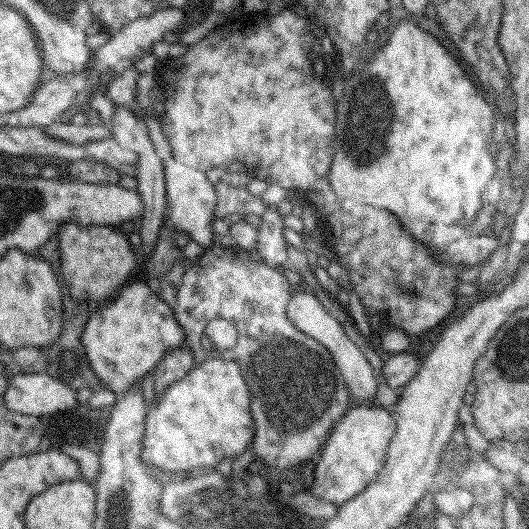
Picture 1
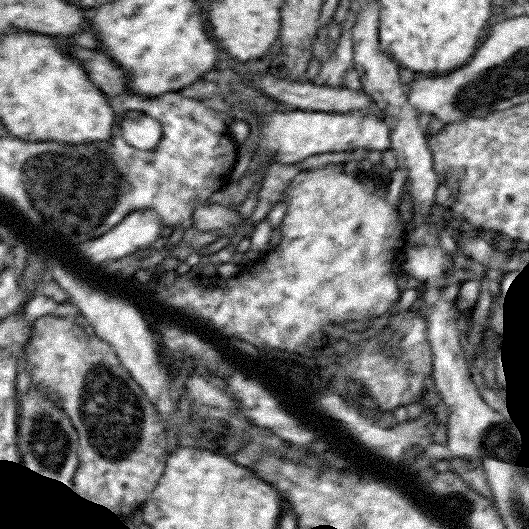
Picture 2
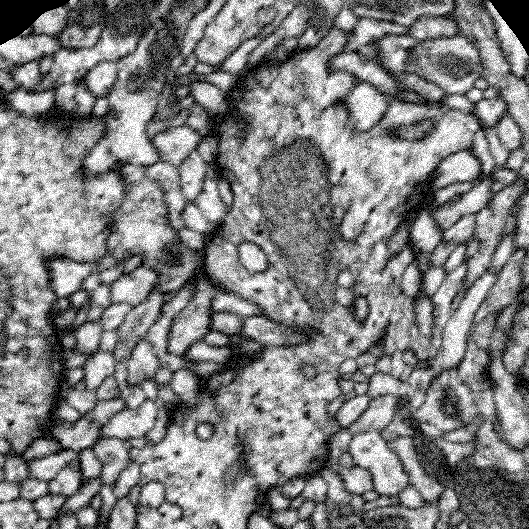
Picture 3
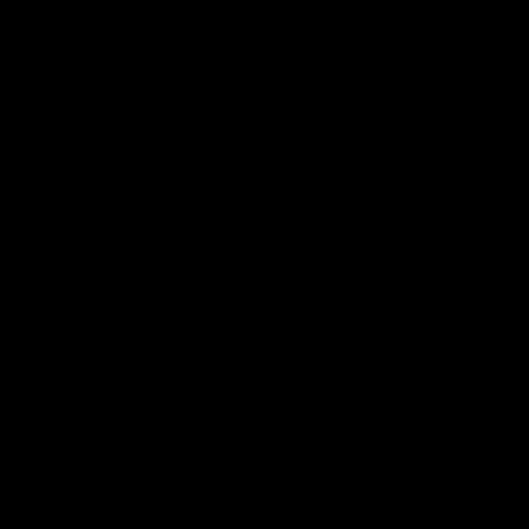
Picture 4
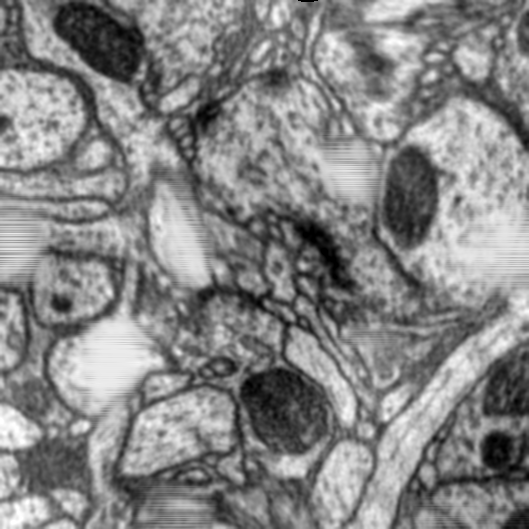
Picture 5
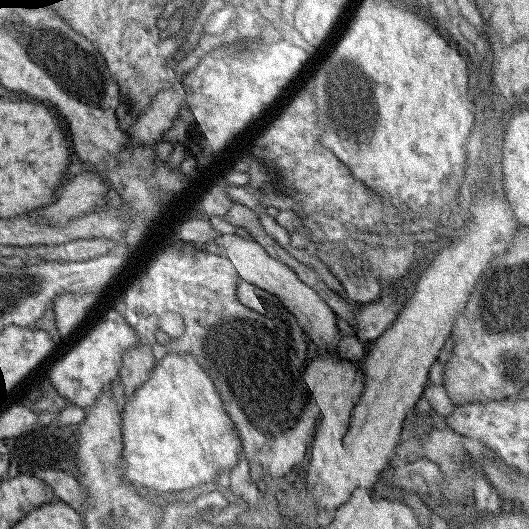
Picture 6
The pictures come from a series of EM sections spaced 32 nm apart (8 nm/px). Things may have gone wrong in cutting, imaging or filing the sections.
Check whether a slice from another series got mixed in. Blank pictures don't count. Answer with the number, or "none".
3

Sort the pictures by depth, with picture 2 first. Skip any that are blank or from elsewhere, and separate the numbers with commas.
2, 1, 6, 5

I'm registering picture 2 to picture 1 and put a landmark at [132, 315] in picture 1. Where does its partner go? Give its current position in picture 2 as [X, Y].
[186, 46]

